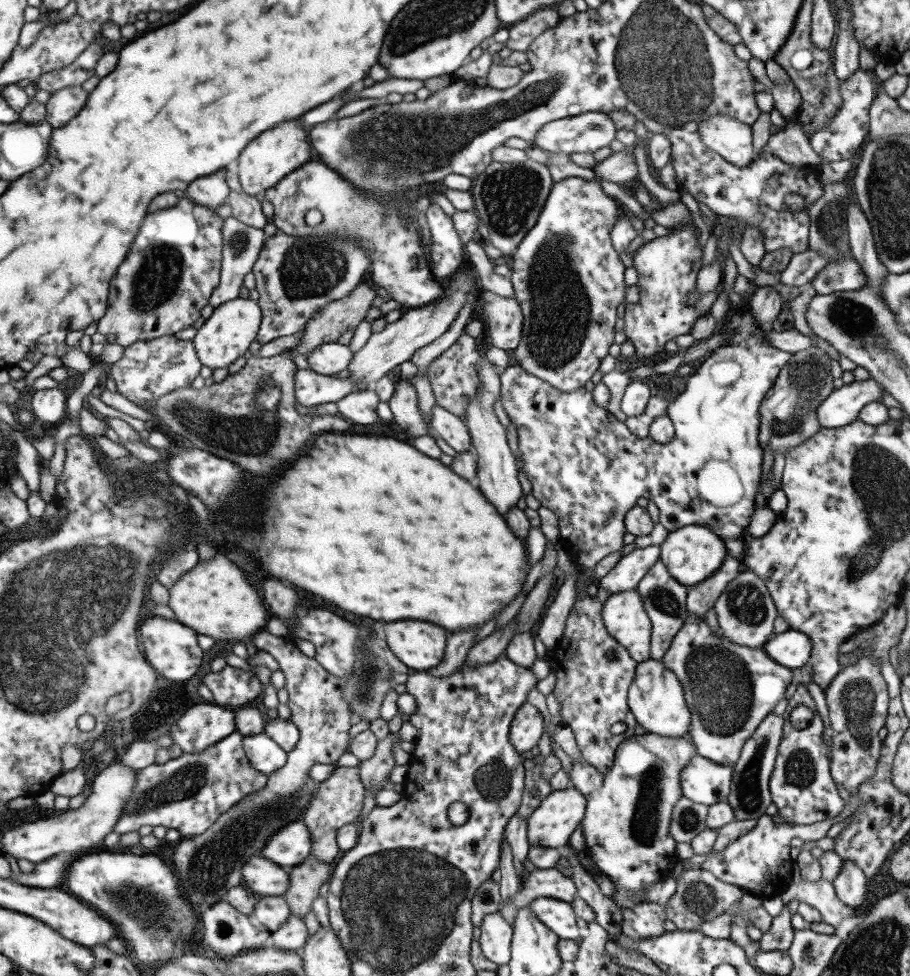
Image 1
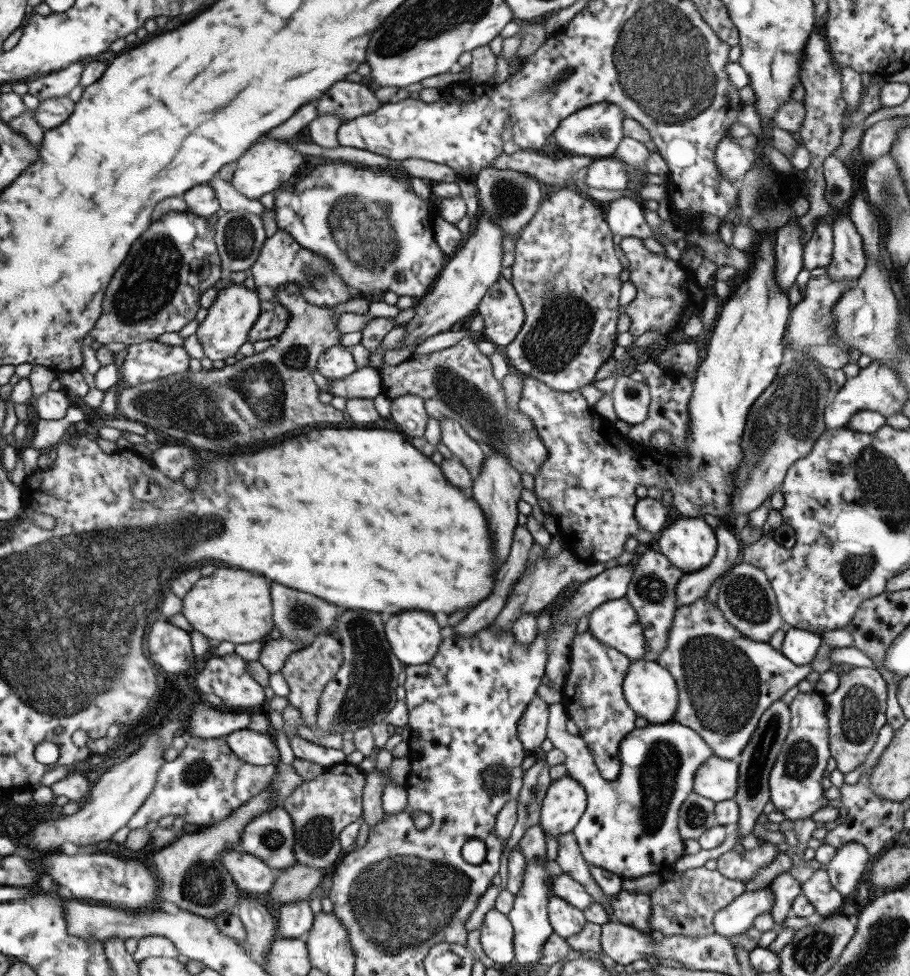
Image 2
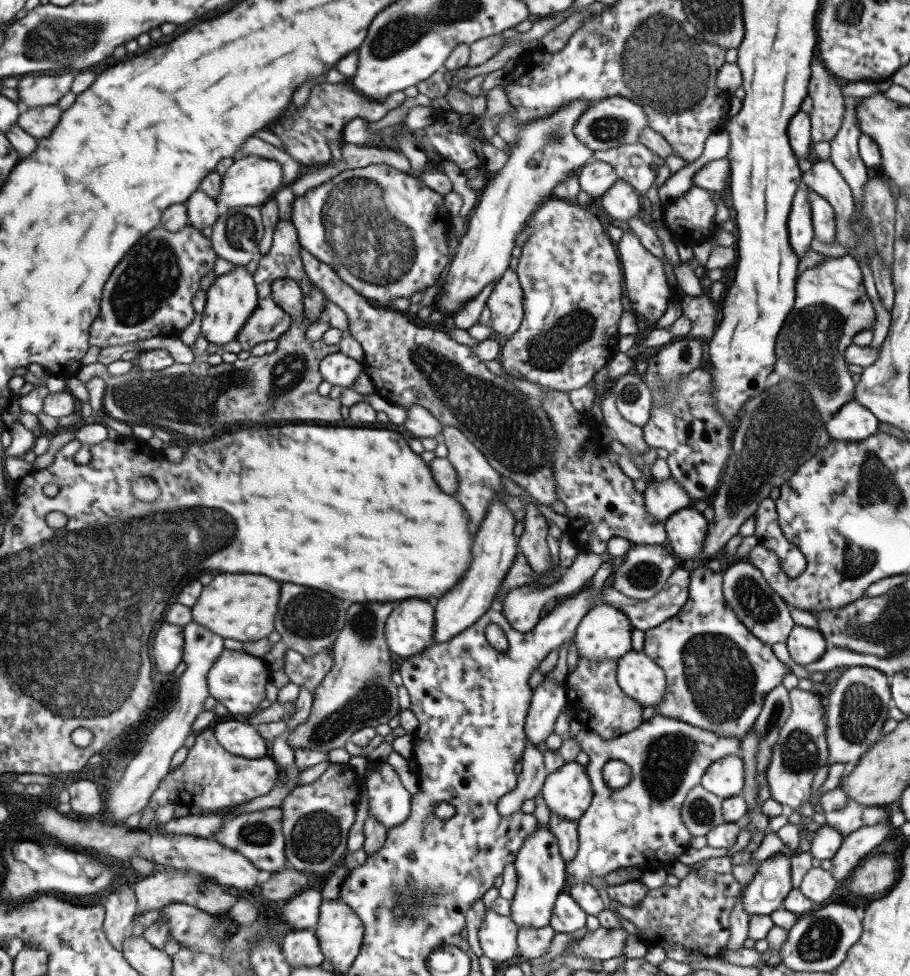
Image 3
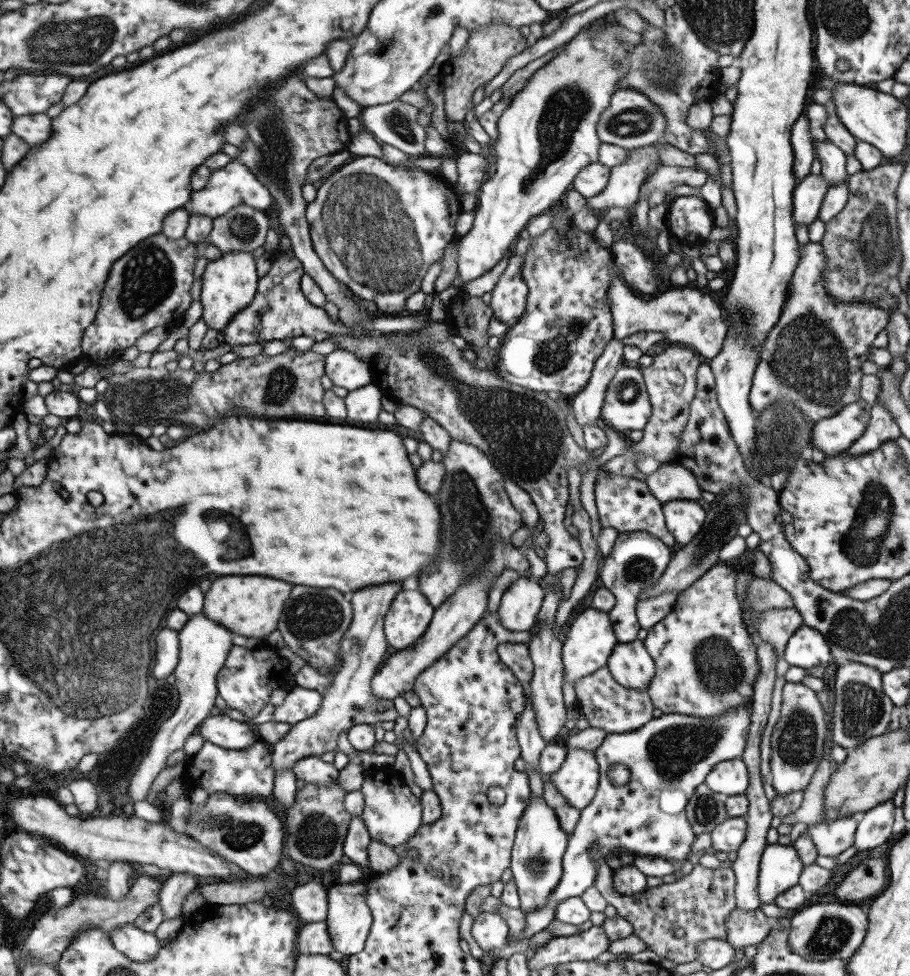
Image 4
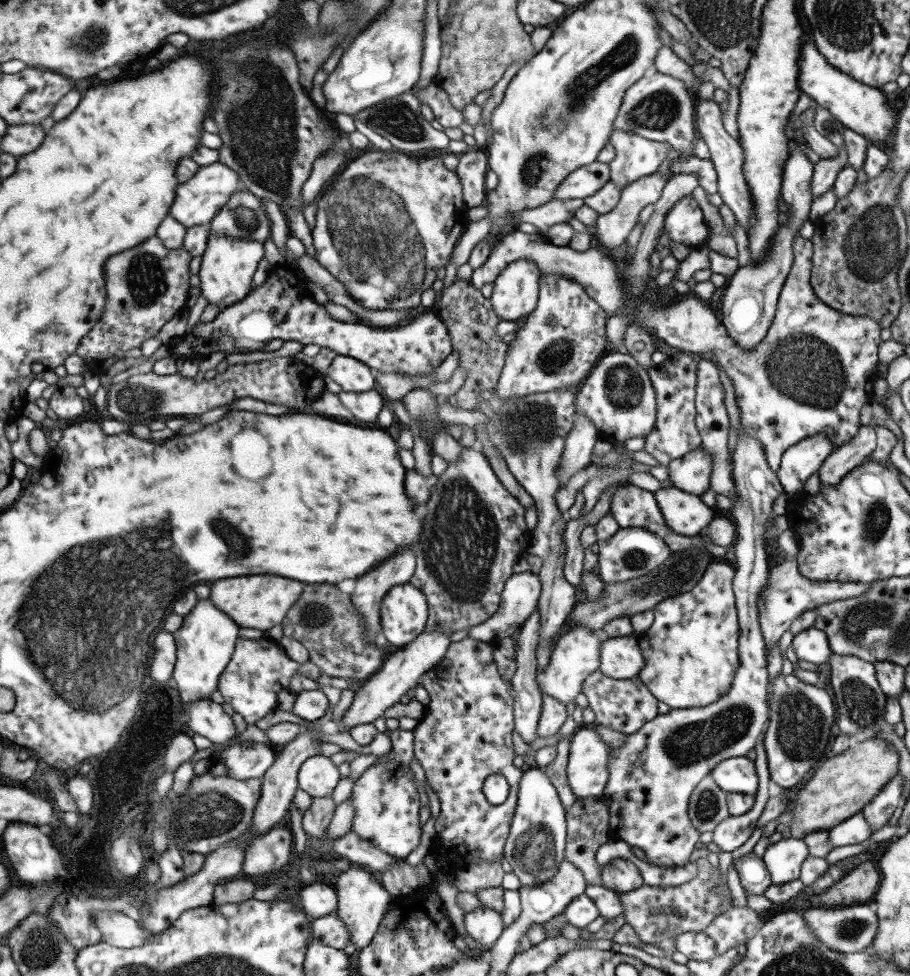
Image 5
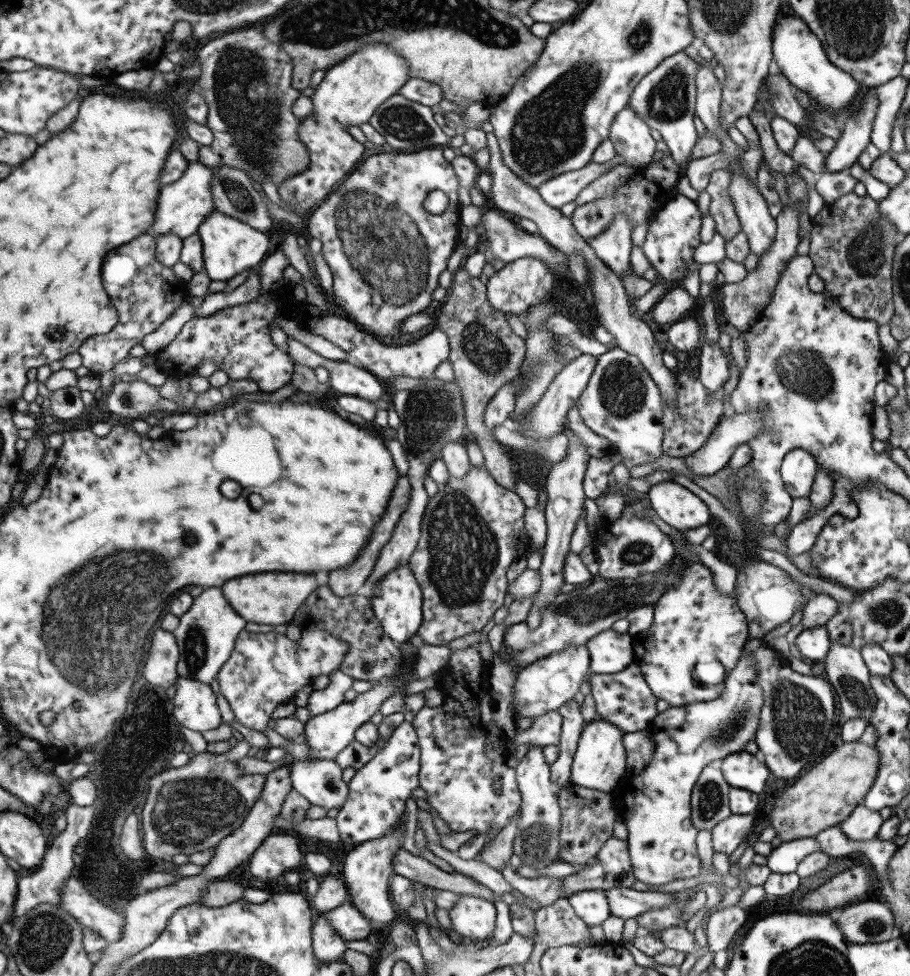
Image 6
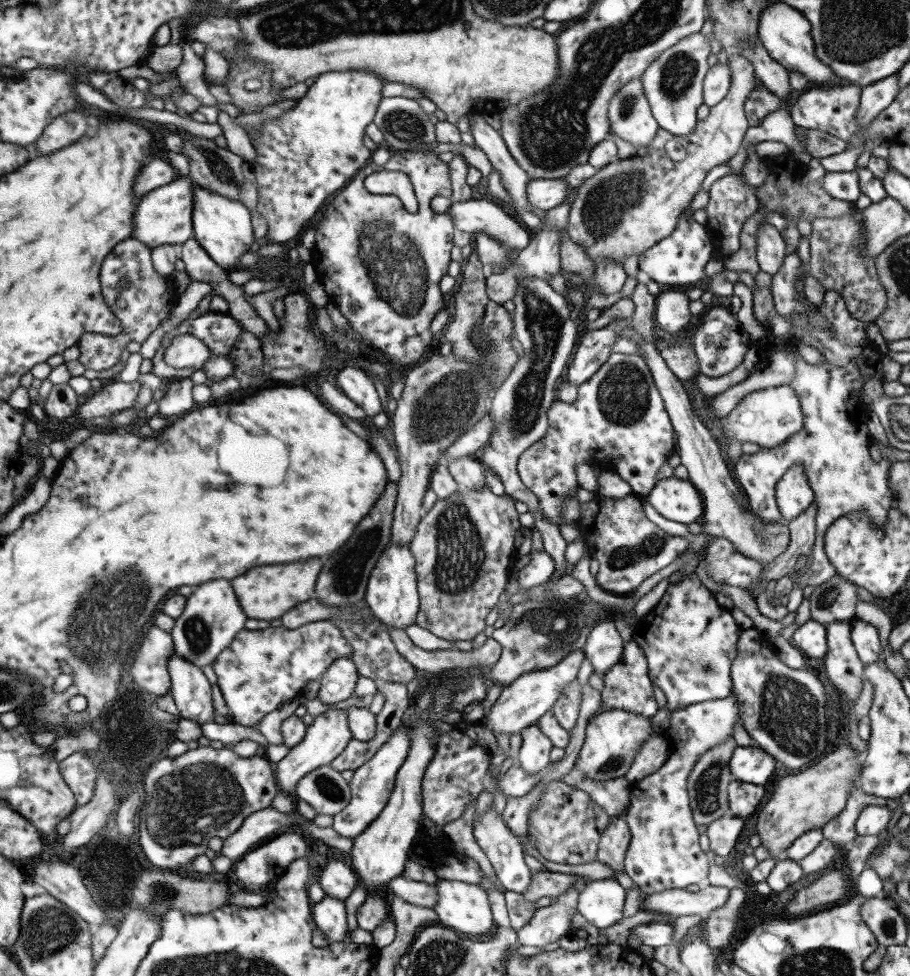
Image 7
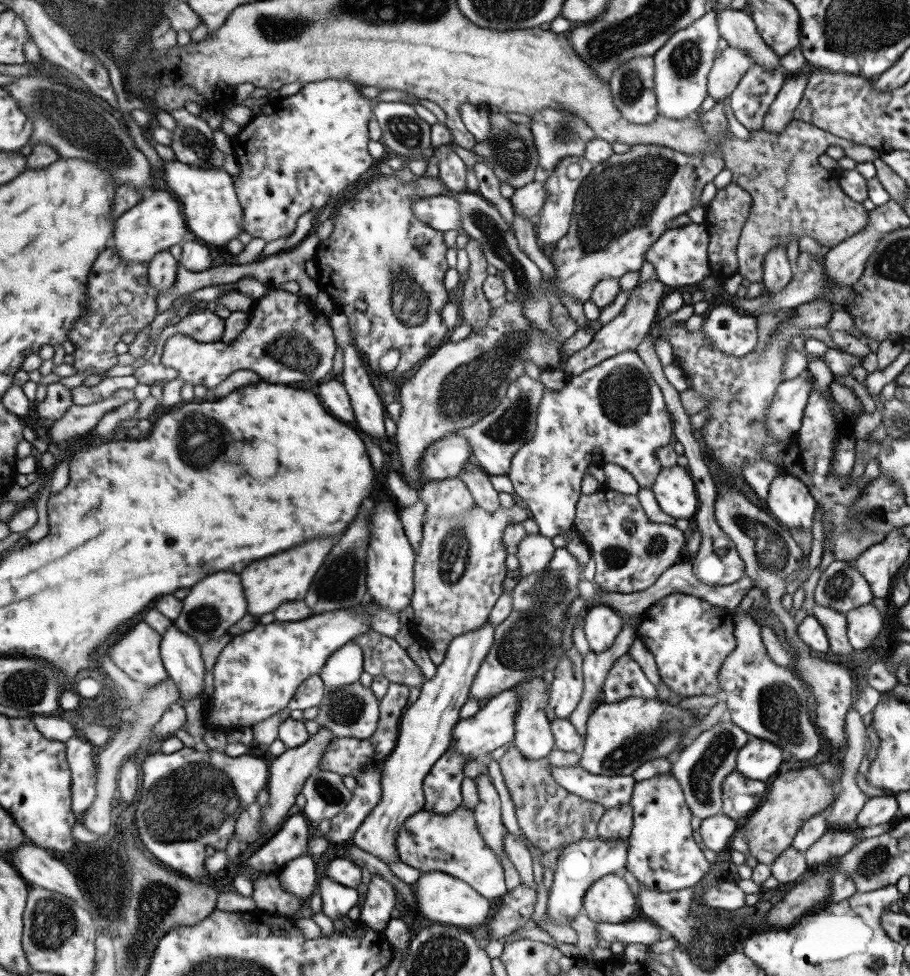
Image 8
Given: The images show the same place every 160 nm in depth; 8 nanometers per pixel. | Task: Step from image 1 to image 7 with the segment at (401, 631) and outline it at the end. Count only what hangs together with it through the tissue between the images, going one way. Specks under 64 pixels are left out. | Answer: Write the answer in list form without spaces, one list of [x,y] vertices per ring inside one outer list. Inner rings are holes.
[[[389,544],[369,574],[364,591],[365,603],[376,620],[383,625],[403,629],[412,625],[418,612],[419,597],[414,572],[414,557],[408,546]]]

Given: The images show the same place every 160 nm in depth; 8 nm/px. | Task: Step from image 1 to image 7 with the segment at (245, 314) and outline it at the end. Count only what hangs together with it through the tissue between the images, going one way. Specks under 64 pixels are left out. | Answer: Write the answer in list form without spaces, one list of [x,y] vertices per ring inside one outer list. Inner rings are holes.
[[[194,183],[192,190],[194,194],[193,238],[223,270],[237,269],[239,267],[237,258],[247,252],[250,244],[255,241],[247,208],[241,202],[209,192],[209,189],[204,189],[197,183]]]

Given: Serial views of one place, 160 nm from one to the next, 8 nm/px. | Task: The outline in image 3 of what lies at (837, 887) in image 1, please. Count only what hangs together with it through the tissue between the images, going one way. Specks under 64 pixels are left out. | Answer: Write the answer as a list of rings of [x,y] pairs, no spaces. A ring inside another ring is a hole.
[[[879,822],[873,826],[863,826],[855,829],[847,836],[844,836],[840,847],[830,860],[833,863],[833,869],[829,871],[836,881],[843,880],[849,876],[851,869],[854,869],[870,850],[881,844],[886,838],[887,832],[891,830],[891,824]]]

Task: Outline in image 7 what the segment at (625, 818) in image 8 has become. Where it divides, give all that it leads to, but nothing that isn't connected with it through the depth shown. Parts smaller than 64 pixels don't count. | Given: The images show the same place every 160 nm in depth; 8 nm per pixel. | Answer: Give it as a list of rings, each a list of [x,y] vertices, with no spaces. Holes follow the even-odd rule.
[[[623,814],[613,817],[602,830],[596,848],[596,860],[614,872],[623,872],[623,859],[630,841],[630,832]]]

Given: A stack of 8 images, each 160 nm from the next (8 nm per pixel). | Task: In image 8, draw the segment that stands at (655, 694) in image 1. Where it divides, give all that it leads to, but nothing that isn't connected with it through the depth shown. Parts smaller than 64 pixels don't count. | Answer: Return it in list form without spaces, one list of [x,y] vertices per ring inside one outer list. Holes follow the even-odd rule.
[[[590,605],[583,621],[583,632],[593,653],[606,651],[622,631],[623,620],[611,607]]]

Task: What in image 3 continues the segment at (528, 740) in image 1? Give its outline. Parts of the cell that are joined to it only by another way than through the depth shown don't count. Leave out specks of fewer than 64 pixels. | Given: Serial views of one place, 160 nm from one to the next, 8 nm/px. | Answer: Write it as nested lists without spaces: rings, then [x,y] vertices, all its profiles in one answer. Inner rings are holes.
[[[545,675],[541,684],[532,689],[530,705],[524,720],[524,733],[533,744],[543,744],[554,729],[554,722],[566,706],[564,687],[559,687]]]

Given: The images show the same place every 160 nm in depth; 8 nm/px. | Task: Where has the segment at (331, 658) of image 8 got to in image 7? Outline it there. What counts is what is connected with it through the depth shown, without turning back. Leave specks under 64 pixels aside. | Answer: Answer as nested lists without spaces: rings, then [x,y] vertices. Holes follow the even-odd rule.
[[[350,656],[336,658],[318,679],[320,686],[316,697],[325,704],[341,702],[354,693],[353,689],[358,678]]]

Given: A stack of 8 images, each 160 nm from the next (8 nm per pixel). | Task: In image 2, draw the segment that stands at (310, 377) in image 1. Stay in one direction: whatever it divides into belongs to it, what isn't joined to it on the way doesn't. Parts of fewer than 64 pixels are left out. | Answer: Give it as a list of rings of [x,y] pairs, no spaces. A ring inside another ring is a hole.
[[[375,367],[355,369],[343,378],[329,378],[331,388],[327,389],[332,397],[373,399],[381,392],[381,377]]]

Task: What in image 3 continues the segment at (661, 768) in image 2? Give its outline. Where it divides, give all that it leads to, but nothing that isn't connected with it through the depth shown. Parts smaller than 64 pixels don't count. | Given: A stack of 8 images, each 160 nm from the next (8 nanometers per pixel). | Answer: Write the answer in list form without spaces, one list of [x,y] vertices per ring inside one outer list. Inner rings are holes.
[[[564,707],[561,708],[552,732],[556,732],[562,740],[575,739],[580,744],[580,750],[587,754],[588,760],[583,766],[590,780],[592,797],[589,806],[577,821],[578,849],[575,851],[575,856],[565,863],[565,888],[580,882],[588,882],[588,878],[603,877],[612,870],[627,866],[636,867],[641,871],[669,870],[678,856],[690,847],[690,832],[683,826],[680,818],[680,808],[687,791],[700,784],[702,774],[712,762],[724,756],[739,755],[740,742],[735,737],[722,737],[716,732],[659,714],[643,720],[637,728],[610,739],[601,738],[587,729],[581,729],[570,736],[569,721]],[[609,759],[623,761],[631,769],[629,782],[623,788],[609,788],[602,779],[602,766]]]

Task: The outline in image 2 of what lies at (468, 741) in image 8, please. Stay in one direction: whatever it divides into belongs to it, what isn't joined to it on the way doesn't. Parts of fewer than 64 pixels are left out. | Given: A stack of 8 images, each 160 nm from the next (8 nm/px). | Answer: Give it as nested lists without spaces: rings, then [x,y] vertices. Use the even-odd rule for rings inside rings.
[[[625,596],[599,604],[589,613],[586,630],[601,644],[614,648],[630,661],[641,660],[647,652],[644,630]]]

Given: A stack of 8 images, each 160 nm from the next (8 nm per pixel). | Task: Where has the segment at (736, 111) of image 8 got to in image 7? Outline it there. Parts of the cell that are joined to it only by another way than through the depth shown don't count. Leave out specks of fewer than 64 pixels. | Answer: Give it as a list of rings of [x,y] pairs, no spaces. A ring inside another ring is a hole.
[[[757,79],[757,84],[753,86],[753,90],[749,92],[749,96],[743,102],[743,113],[748,127],[759,126],[763,118],[773,113],[773,110],[777,110],[780,104],[777,96],[773,96],[767,88],[763,88],[763,84]]]

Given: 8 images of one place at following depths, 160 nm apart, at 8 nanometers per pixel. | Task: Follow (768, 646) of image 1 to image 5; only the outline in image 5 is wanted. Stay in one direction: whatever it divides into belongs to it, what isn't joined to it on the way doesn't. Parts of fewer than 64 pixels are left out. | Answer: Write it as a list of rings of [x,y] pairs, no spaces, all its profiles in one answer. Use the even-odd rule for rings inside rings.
[[[813,626],[793,636],[790,645],[798,659],[816,665],[828,662],[832,653],[828,647],[826,634]]]

